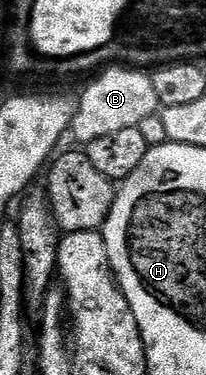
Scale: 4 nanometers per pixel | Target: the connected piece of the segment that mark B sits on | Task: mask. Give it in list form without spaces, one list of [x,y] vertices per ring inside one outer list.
[[[108,67],[85,90],[85,95],[75,106],[71,134],[88,144],[99,136],[111,136],[111,132],[120,132],[123,128],[141,126],[149,117],[156,115],[159,103],[155,96],[153,79],[148,73],[137,68]]]

